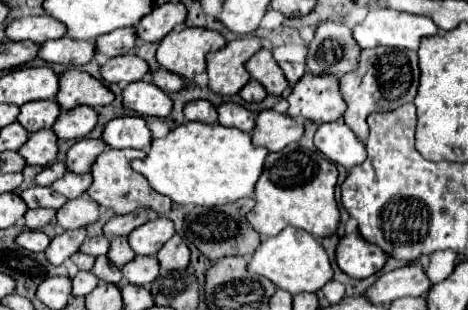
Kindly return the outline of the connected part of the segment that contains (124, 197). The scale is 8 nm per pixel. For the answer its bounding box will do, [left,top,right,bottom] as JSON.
[88,148,172,214]

